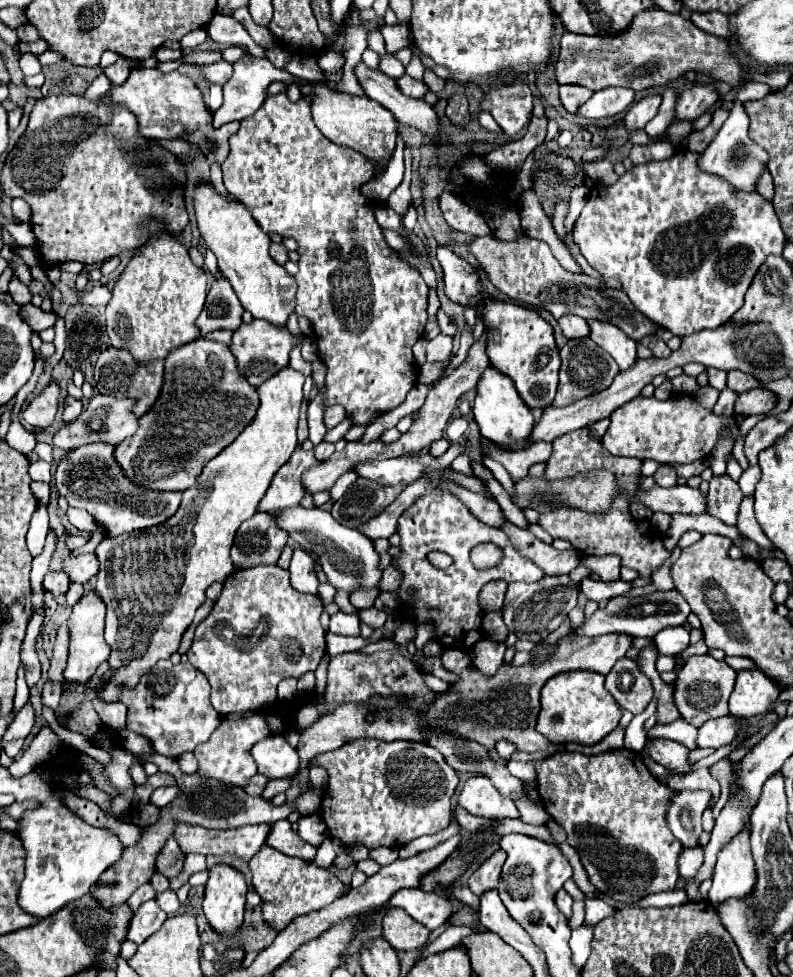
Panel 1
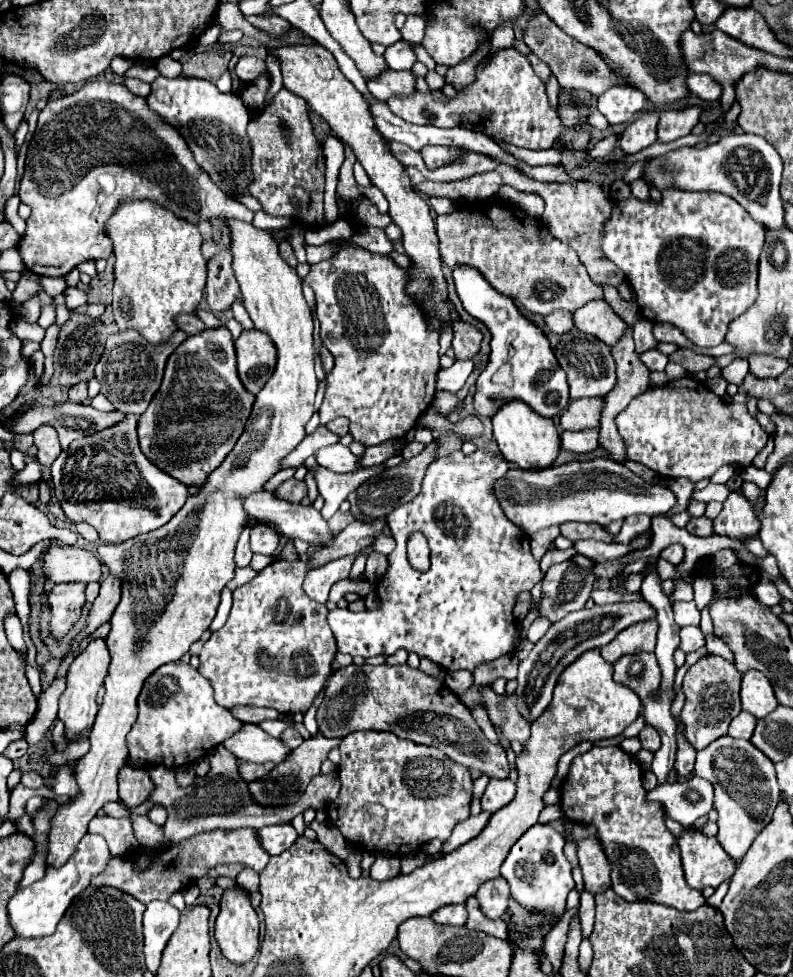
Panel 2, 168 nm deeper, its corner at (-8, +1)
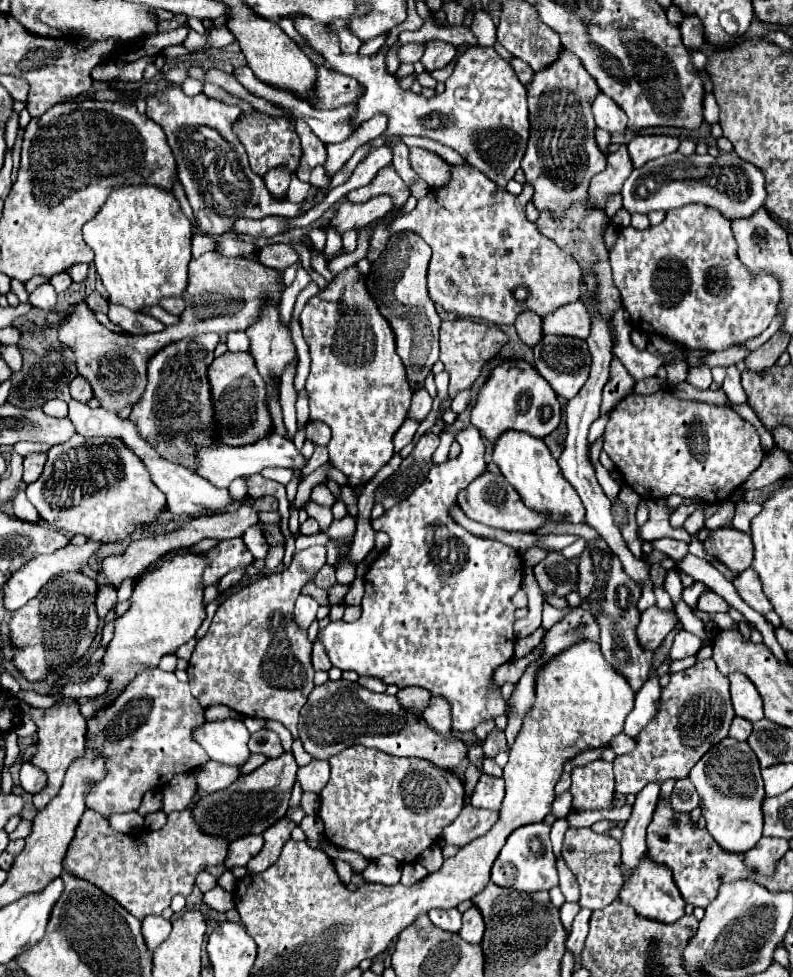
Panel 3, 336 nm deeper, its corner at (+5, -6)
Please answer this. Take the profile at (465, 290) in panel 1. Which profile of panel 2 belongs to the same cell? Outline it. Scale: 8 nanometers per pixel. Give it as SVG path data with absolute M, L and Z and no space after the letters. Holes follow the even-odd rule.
M456 265L456 269L452 269L452 277L464 309L474 319L482 321L492 335L490 361L476 381L476 413L492 417L496 411L494 405L508 399L522 399L542 417L556 417L562 413L564 405L568 405L568 383L544 331L526 319L510 297L496 293L478 269L472 269L470 265Z

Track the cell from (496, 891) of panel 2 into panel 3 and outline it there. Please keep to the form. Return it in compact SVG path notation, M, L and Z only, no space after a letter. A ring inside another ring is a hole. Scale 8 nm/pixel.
M471 906L465 914L463 914L463 926L461 926L461 932L459 936L465 940L465 942L471 942L471 944L479 944L481 938L483 938L483 916L481 912L475 910L475 906Z

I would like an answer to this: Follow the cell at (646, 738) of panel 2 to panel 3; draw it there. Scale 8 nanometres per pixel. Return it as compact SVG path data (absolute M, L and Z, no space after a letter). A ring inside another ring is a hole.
M619 734L619 736L615 736L615 738L611 740L609 746L613 748L613 752L615 752L617 756L621 756L621 754L627 754L627 752L631 752L631 750L635 748L635 740L633 740L633 738L627 738L625 734Z

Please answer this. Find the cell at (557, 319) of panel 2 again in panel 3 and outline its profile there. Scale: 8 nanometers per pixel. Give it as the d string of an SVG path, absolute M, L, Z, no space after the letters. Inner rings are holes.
M521 312L515 320L515 330L527 346L535 346L541 340L541 318L535 312Z

